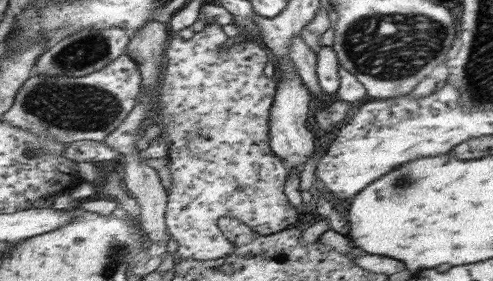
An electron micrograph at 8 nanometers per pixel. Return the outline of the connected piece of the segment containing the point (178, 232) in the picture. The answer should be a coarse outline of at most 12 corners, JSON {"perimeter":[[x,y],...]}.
{"perimeter":[[171,36],[142,144],[168,141],[166,224],[219,260],[294,227],[264,42]]}

